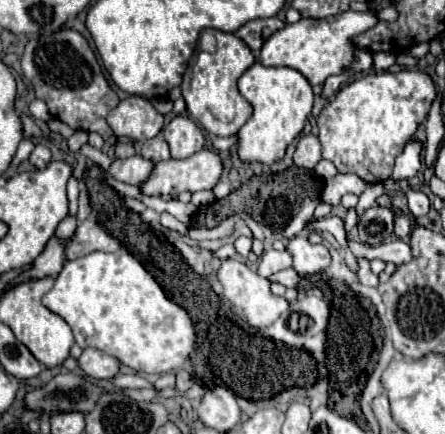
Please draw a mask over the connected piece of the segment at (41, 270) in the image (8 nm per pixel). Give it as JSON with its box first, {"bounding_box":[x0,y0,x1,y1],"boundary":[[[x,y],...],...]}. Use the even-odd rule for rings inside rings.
{"bounding_box":[17,237,65,281],"boundary":[[[55,237],[47,243],[45,251],[33,261],[33,269],[27,271],[25,275],[21,275],[17,281],[25,281],[25,279],[35,279],[35,277],[57,277],[59,271],[63,269],[63,263],[65,263],[65,243],[57,241]]]}

